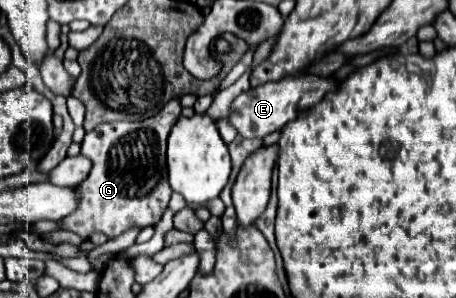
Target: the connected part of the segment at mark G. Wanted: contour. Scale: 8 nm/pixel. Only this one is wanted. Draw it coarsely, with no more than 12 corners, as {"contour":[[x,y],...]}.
{"contour":[[179,100],[149,120],[99,124],[93,166],[59,220],[84,240],[157,224],[173,192],[167,136]]}

